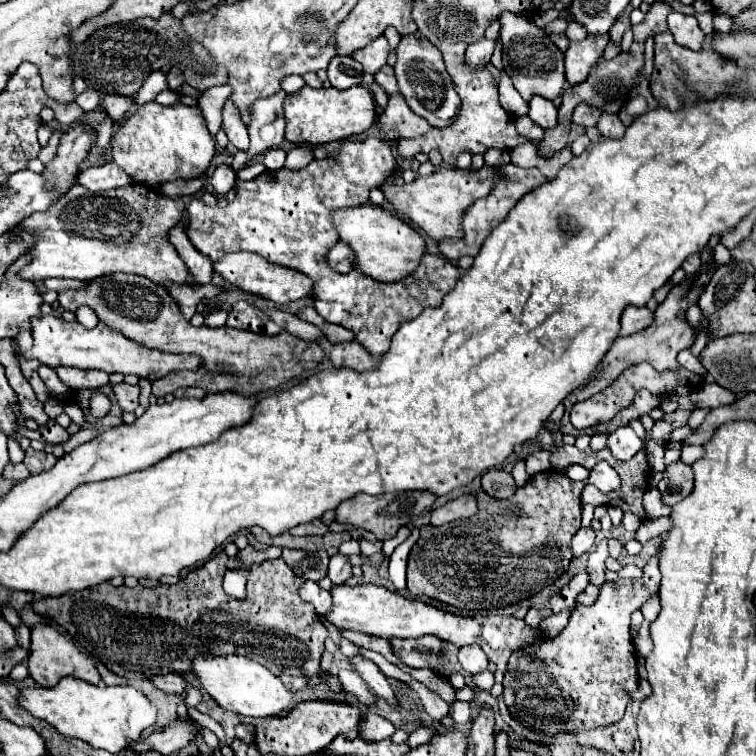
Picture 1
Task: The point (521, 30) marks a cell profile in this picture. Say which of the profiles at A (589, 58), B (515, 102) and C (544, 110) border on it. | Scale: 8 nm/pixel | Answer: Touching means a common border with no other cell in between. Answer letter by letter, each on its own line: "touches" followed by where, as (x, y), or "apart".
A: touches (563, 66)
B: touches (516, 88)
C: touches (541, 96)

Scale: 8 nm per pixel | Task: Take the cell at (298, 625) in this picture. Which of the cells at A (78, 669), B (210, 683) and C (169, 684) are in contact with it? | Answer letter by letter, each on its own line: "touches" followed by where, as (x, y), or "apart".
A: touches (74, 641)
B: touches (238, 655)
C: touches (168, 673)

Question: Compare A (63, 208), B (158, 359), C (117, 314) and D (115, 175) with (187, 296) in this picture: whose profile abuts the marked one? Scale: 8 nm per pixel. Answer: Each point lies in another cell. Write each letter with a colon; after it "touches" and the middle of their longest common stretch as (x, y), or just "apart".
A: touches (179, 283)
B: apart
C: touches (175, 302)
D: apart

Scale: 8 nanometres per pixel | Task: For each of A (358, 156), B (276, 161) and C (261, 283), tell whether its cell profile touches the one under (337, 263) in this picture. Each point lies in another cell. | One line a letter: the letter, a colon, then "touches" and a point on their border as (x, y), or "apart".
A: touches (331, 267)
B: apart
C: apart

